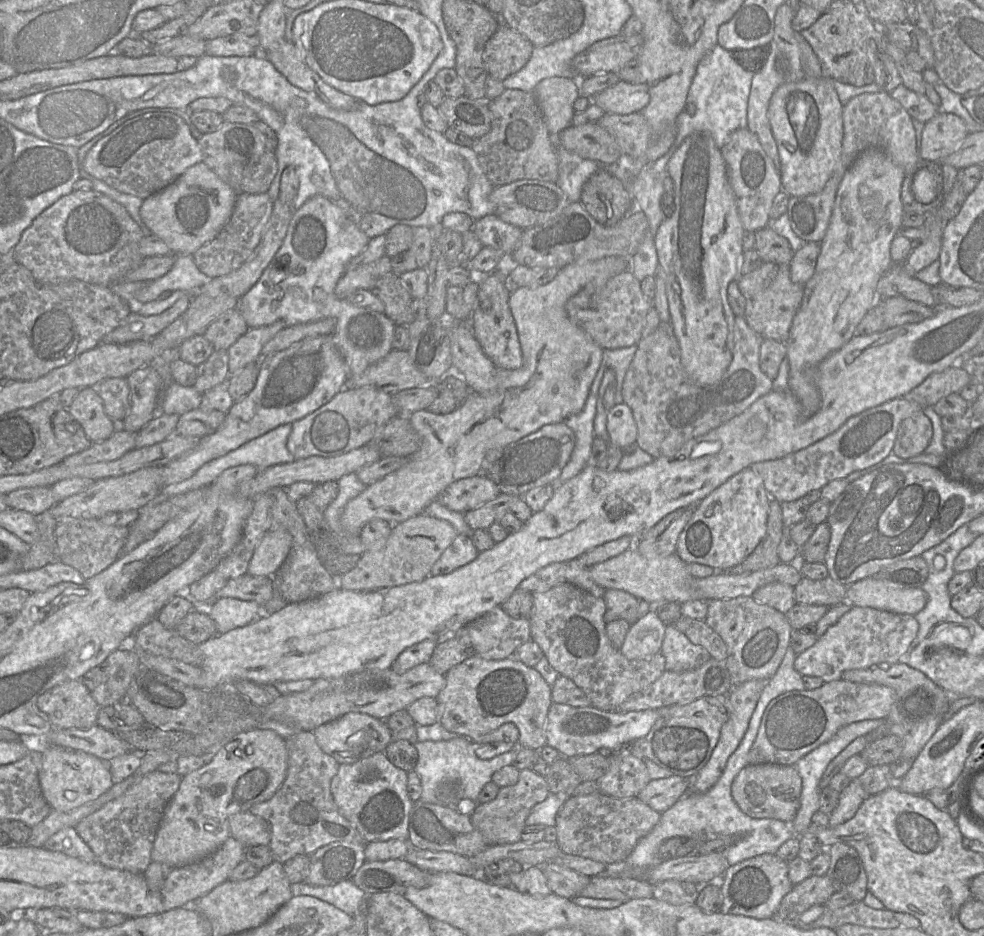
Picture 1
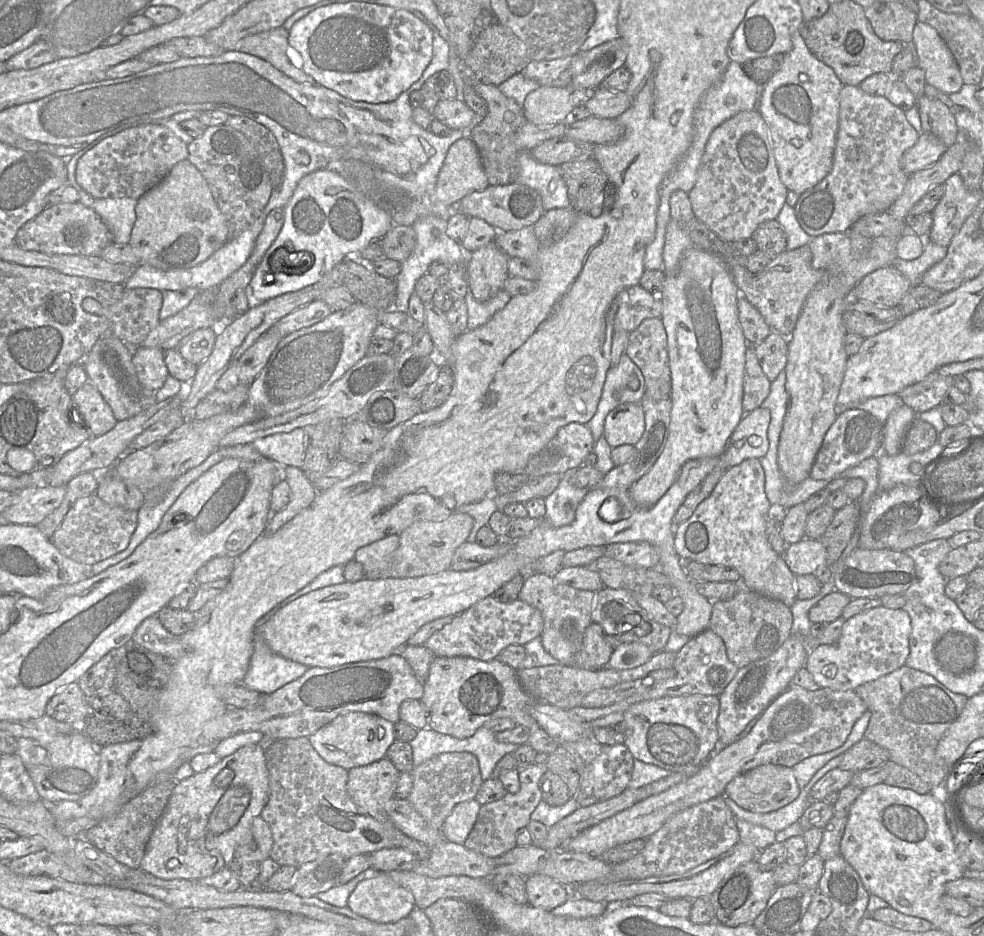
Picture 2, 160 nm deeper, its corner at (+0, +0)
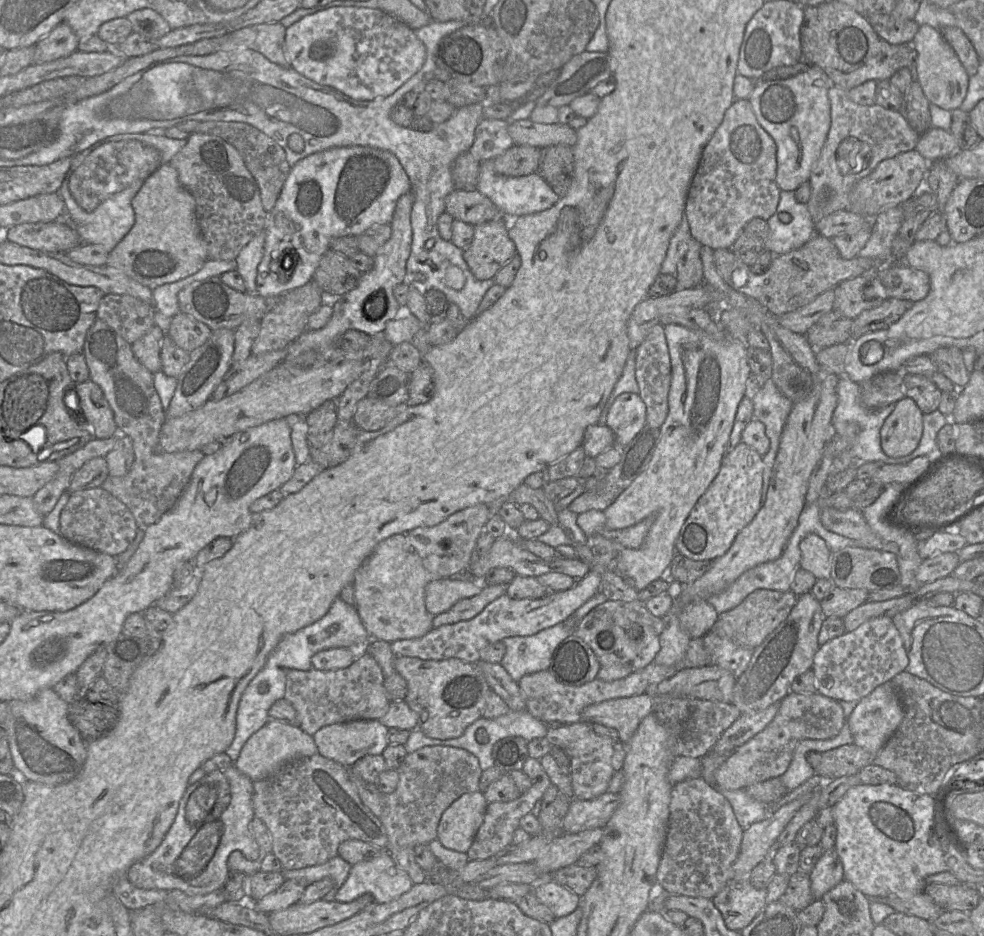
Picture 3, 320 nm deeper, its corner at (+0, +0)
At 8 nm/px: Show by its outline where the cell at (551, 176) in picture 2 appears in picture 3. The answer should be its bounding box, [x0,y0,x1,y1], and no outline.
[476,159,560,219]

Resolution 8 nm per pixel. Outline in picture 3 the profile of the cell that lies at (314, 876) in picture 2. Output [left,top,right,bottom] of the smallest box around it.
[248,879,306,914]

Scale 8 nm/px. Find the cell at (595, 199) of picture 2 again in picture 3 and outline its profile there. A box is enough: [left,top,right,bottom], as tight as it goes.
[536,145,574,197]

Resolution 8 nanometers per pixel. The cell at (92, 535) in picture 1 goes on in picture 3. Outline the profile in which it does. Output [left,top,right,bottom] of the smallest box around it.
[59,487,138,557]

